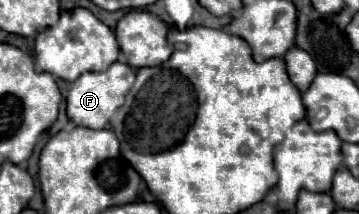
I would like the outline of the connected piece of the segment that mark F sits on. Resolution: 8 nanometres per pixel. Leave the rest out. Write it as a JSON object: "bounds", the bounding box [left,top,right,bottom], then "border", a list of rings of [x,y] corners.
{"bounds":[66,62,136,128],"border":[[[114,62],[106,72],[84,72],[76,82],[70,83],[66,96],[68,118],[84,128],[106,128],[108,120],[118,112],[126,100],[126,92],[132,88],[136,70],[124,62]]]}

